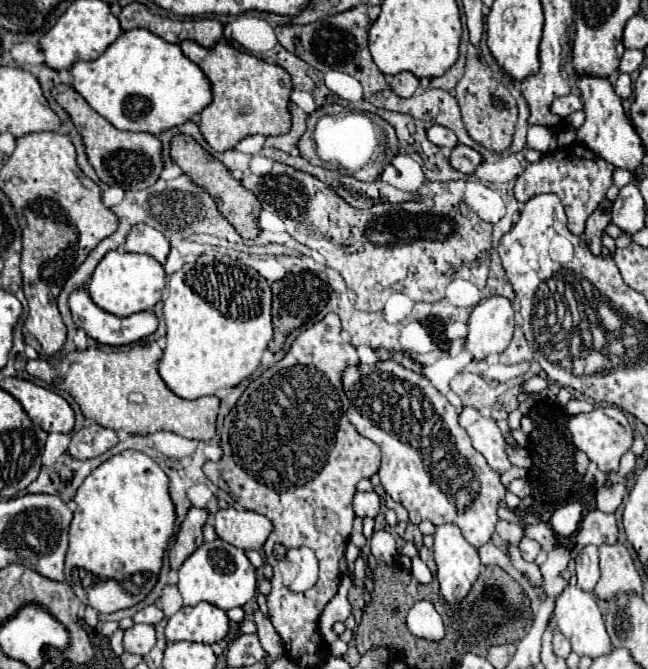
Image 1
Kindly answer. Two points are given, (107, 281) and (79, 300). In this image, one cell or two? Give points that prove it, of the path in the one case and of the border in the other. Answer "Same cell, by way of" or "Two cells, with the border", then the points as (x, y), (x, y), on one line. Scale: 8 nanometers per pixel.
Two cells, with the border (86, 288), (90, 299), (100, 309), (103, 309), (106, 313), (116, 315), (116, 317), (129, 317), (134, 315), (134, 313), (153, 311)

